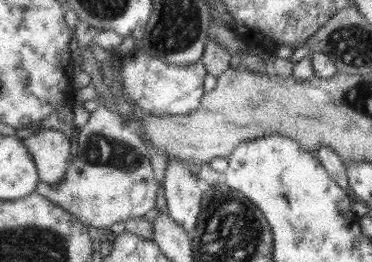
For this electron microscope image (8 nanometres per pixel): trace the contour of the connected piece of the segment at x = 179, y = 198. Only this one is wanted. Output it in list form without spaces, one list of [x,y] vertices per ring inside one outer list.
[[[167,159],[164,175],[163,194],[168,216],[190,235],[197,225],[202,202],[197,179],[189,173],[187,164],[173,159]]]

